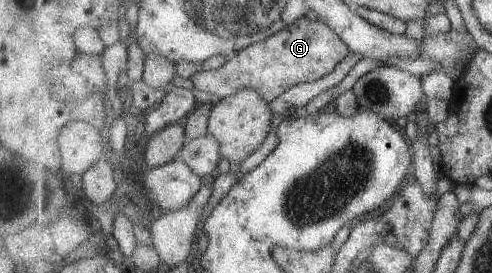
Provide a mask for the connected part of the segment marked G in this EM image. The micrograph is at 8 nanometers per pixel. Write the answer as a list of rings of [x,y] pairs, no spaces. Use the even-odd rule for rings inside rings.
[[[306,16],[294,24],[268,36],[264,41],[250,45],[234,54],[222,68],[201,71],[191,76],[193,86],[200,92],[209,92],[213,98],[223,98],[252,88],[268,102],[300,83],[312,82],[334,72],[336,66],[351,54],[348,44],[324,20],[315,21]]]

